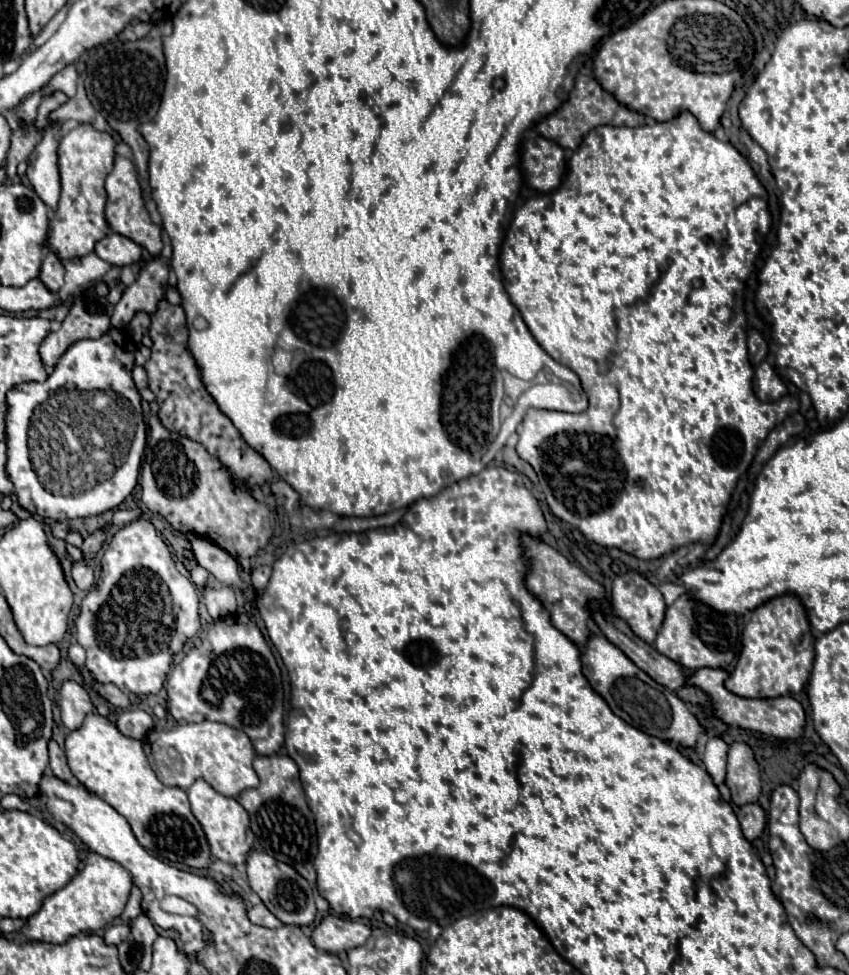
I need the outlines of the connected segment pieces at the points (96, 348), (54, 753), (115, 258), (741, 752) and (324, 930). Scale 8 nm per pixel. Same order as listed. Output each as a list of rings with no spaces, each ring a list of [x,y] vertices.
[[[109,331],[105,333],[101,339],[83,339],[73,343],[63,357],[59,359],[55,371],[47,377],[47,381],[43,383],[21,383],[17,387],[13,387],[7,393],[7,403],[9,403],[9,411],[7,411],[7,473],[15,485],[15,495],[19,499],[19,505],[25,507],[31,515],[39,515],[43,519],[55,519],[55,521],[67,521],[67,519],[79,519],[79,517],[91,517],[91,515],[101,515],[113,507],[117,507],[119,503],[125,501],[127,495],[131,495],[133,487],[137,485],[137,477],[139,477],[139,467],[141,467],[141,457],[145,451],[145,443],[147,443],[147,425],[143,419],[143,407],[141,407],[141,395],[133,383],[131,377],[131,369],[135,365],[135,343],[127,337],[127,333],[123,331]]]
[[[55,739],[49,741],[49,769],[51,769],[51,773],[55,777],[59,777],[59,779],[63,779],[67,783],[71,783],[75,779],[73,773],[71,773],[71,769],[69,769],[69,765],[67,765],[65,751],[57,745]]]
[[[109,233],[109,235],[105,235],[97,245],[95,245],[95,253],[103,259],[103,261],[107,261],[107,263],[111,263],[111,265],[131,265],[131,263],[137,263],[139,259],[141,259],[141,247],[135,243],[135,241],[131,241],[131,239],[127,239],[127,237],[123,237],[123,235],[119,235],[119,233]]]
[[[733,743],[729,747],[725,783],[731,789],[731,797],[735,805],[741,807],[757,801],[761,793],[761,775],[759,775],[759,765],[755,761],[753,749],[747,743]]]
[[[325,915],[313,929],[313,945],[321,951],[341,953],[363,945],[371,937],[371,927],[361,921],[345,919],[339,915]]]

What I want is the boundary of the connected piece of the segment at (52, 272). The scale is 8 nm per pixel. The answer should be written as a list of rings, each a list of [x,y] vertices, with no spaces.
[[[47,253],[47,257],[43,259],[39,279],[45,283],[47,289],[57,291],[59,287],[55,287],[55,285],[63,285],[63,277],[65,277],[65,267],[63,267],[61,259],[55,253]]]

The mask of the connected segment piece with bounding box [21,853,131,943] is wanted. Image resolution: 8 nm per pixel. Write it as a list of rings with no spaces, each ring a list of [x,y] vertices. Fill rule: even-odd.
[[[89,853],[83,871],[79,871],[63,889],[49,895],[43,907],[29,917],[27,925],[21,929],[29,941],[49,941],[49,943],[65,943],[69,937],[97,931],[107,927],[113,919],[123,913],[123,907],[129,899],[131,891],[131,875],[117,861],[101,857],[97,853]]]

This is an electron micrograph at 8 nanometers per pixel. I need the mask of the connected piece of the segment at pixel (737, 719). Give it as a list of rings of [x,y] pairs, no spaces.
[[[701,667],[701,669],[695,669],[691,675],[687,675],[685,685],[705,691],[713,705],[713,717],[723,721],[729,727],[739,727],[739,729],[755,731],[761,735],[771,735],[775,739],[795,739],[795,737],[803,735],[805,711],[797,699],[793,699],[791,695],[773,697],[773,699],[745,699],[745,697],[739,697],[725,689],[723,683],[727,677],[729,677],[729,673],[725,669]]]

